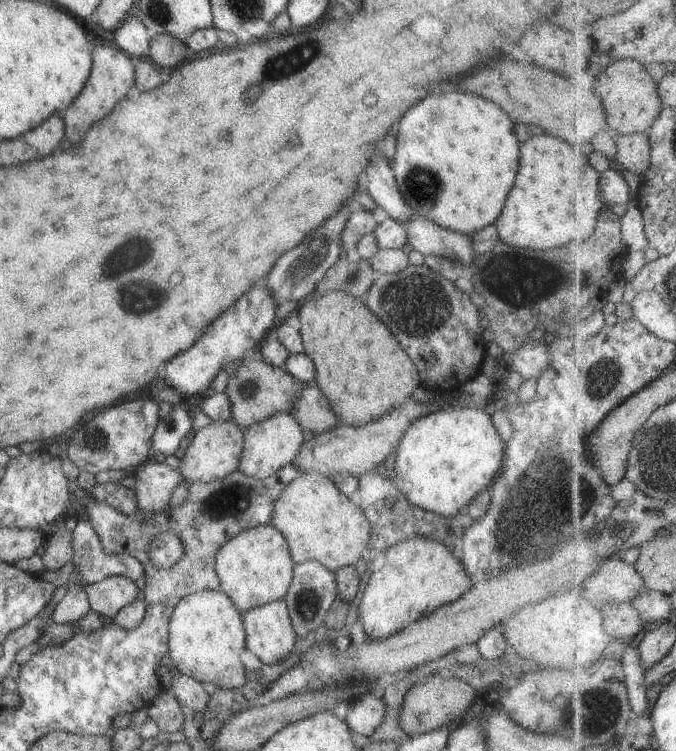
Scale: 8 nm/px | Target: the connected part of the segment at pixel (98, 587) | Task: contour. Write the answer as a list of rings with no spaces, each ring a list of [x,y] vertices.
[[[115,575],[87,584],[83,589],[90,610],[109,619],[122,606],[131,603],[138,591],[134,581],[129,577]]]

